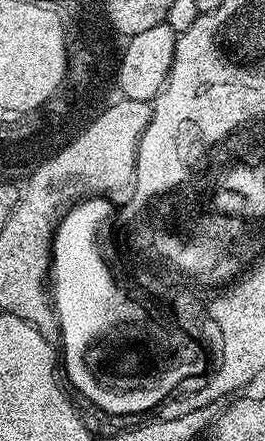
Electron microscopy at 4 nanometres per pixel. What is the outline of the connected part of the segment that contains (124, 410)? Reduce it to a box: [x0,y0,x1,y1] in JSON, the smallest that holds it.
[49,196,142,418]

